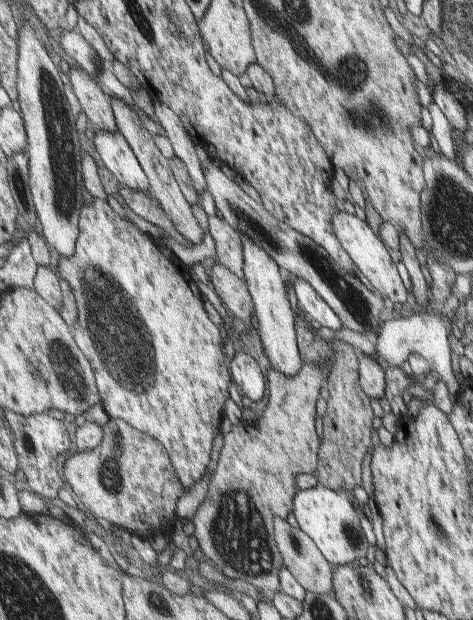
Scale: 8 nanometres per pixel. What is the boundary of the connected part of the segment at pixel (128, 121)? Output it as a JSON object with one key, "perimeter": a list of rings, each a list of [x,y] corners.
{"perimeter":[[[110,98],[109,105],[117,131],[122,135],[127,145],[131,147],[132,154],[138,159],[138,164],[147,178],[150,195],[154,197],[161,211],[167,216],[171,227],[192,246],[201,245],[203,239],[202,229],[200,229],[192,216],[191,206],[186,202],[186,199],[184,199],[180,189],[177,187],[176,181],[168,168],[167,160],[164,159],[162,153],[157,149],[152,140],[152,135],[141,125],[137,114],[130,110],[121,100]]]}

